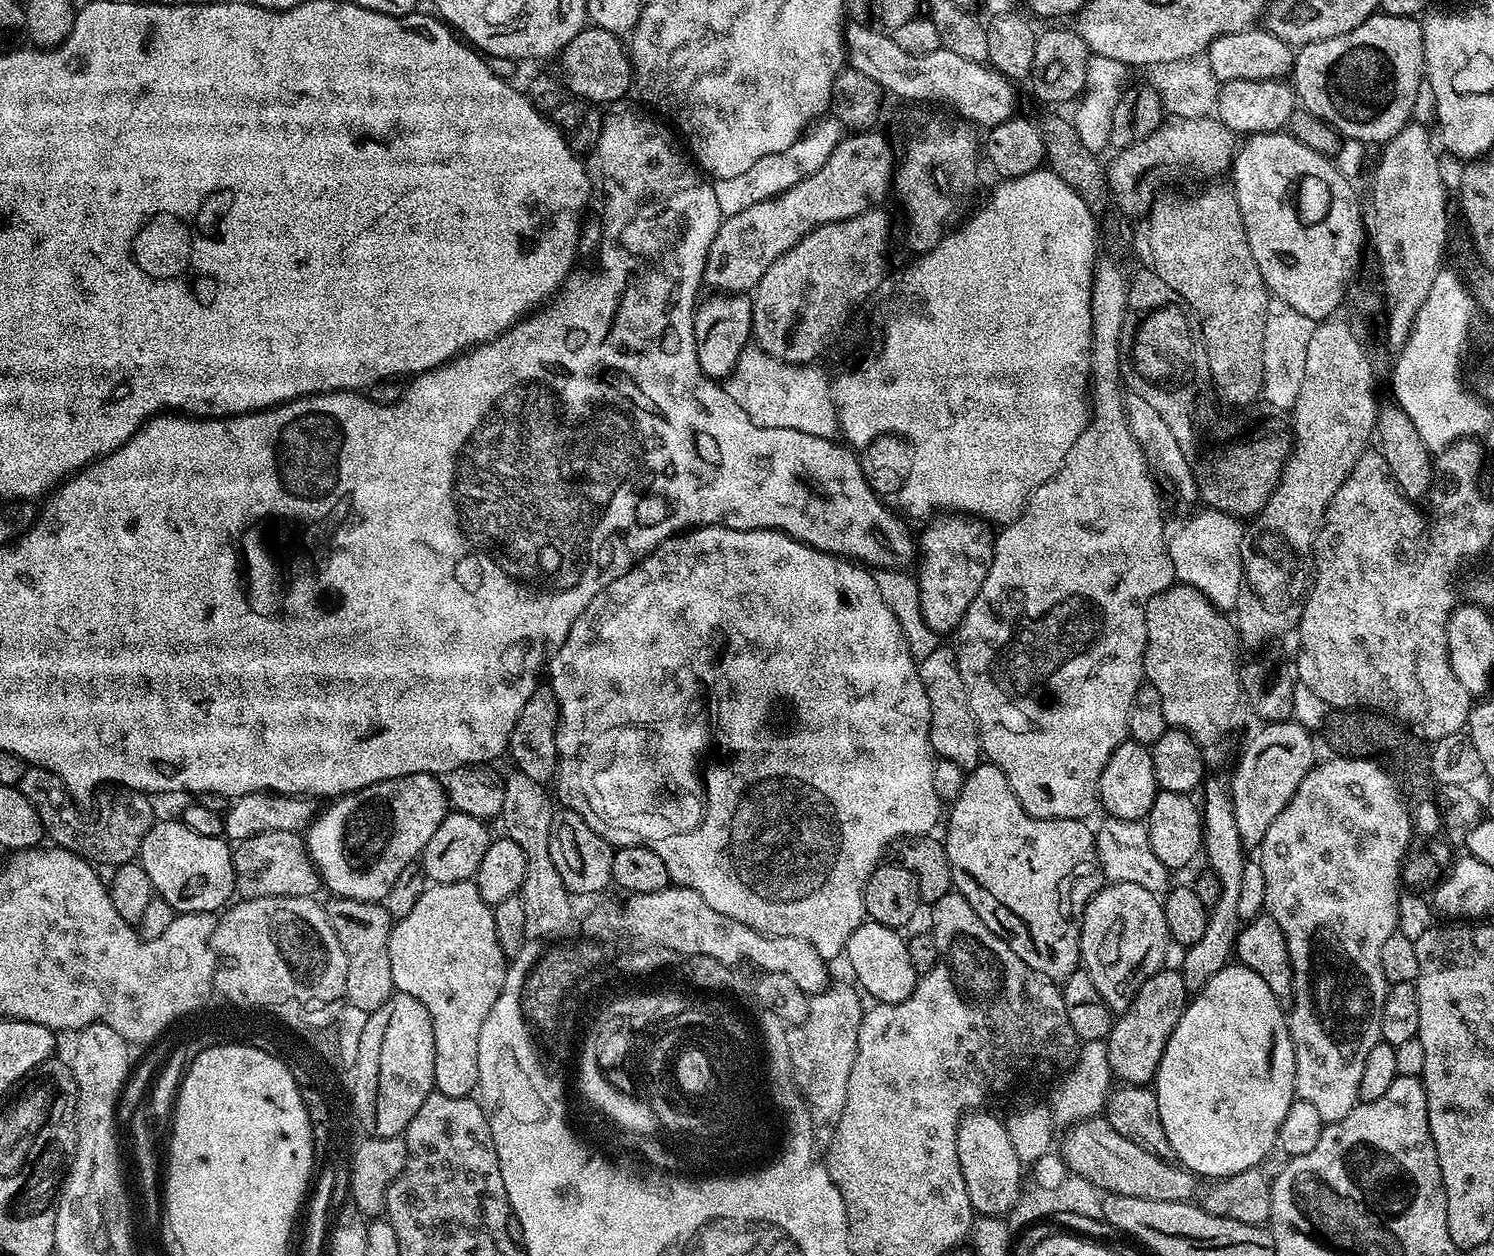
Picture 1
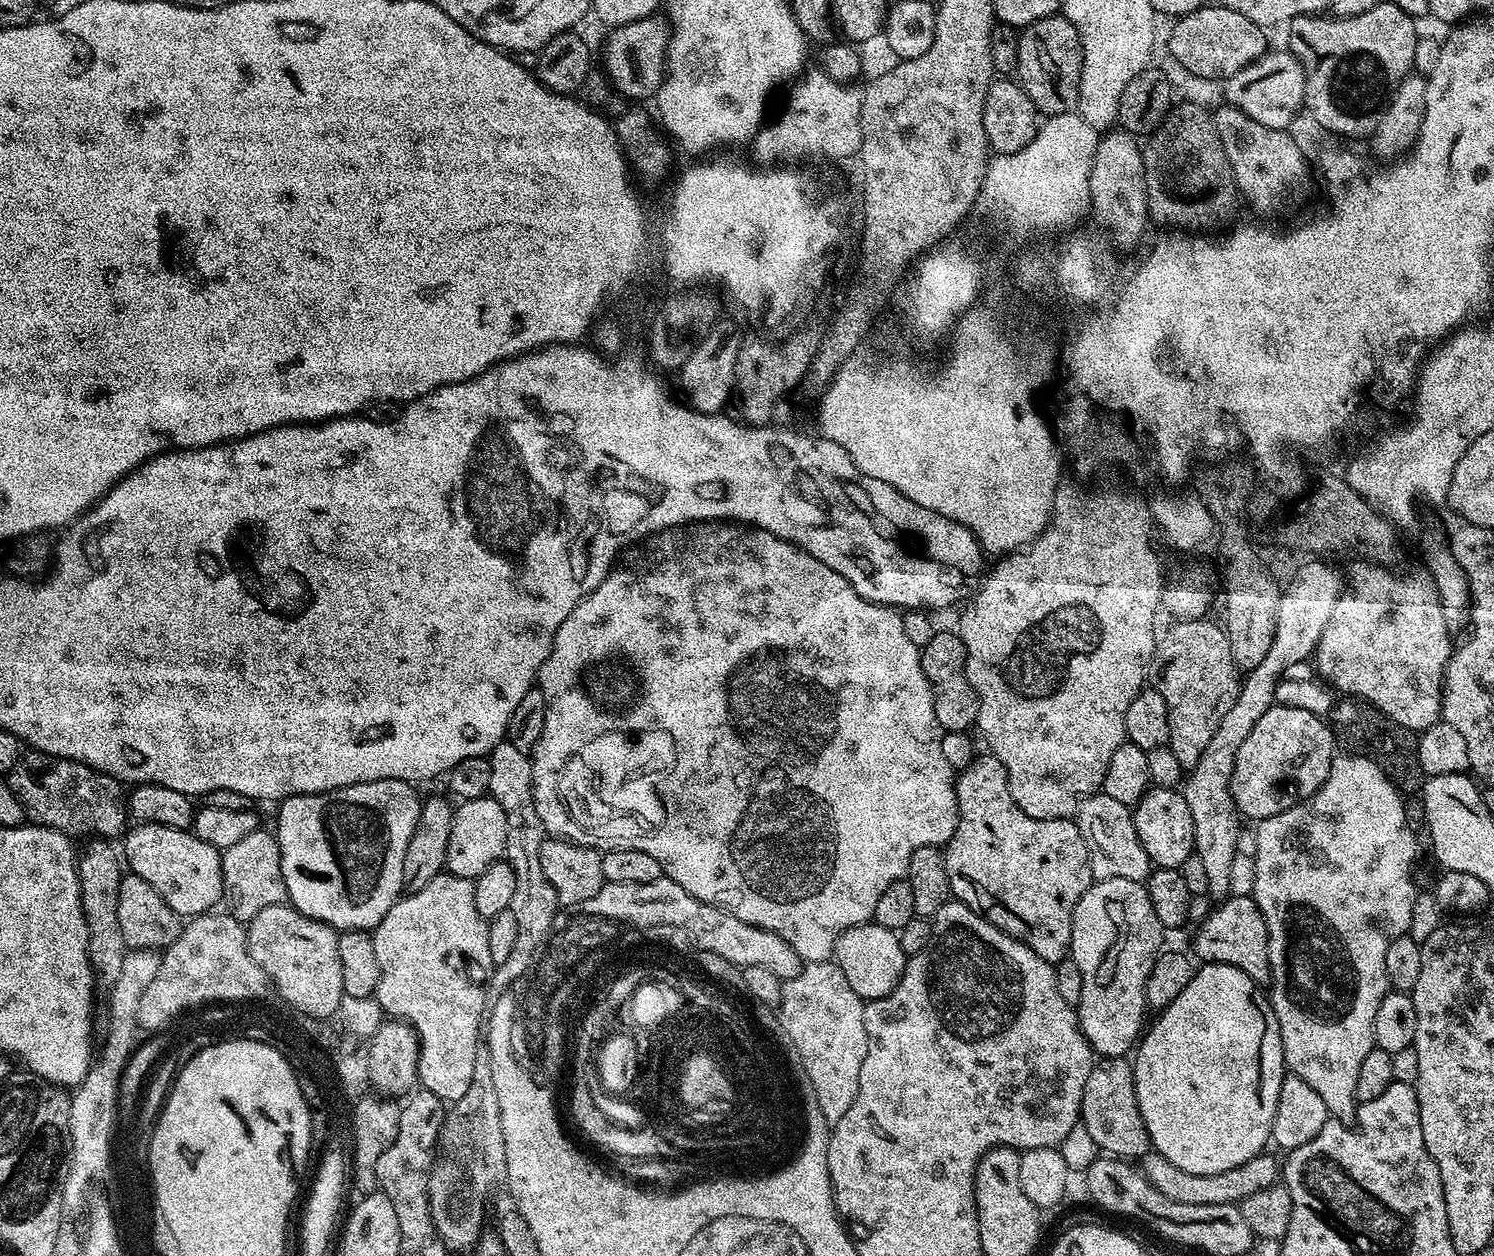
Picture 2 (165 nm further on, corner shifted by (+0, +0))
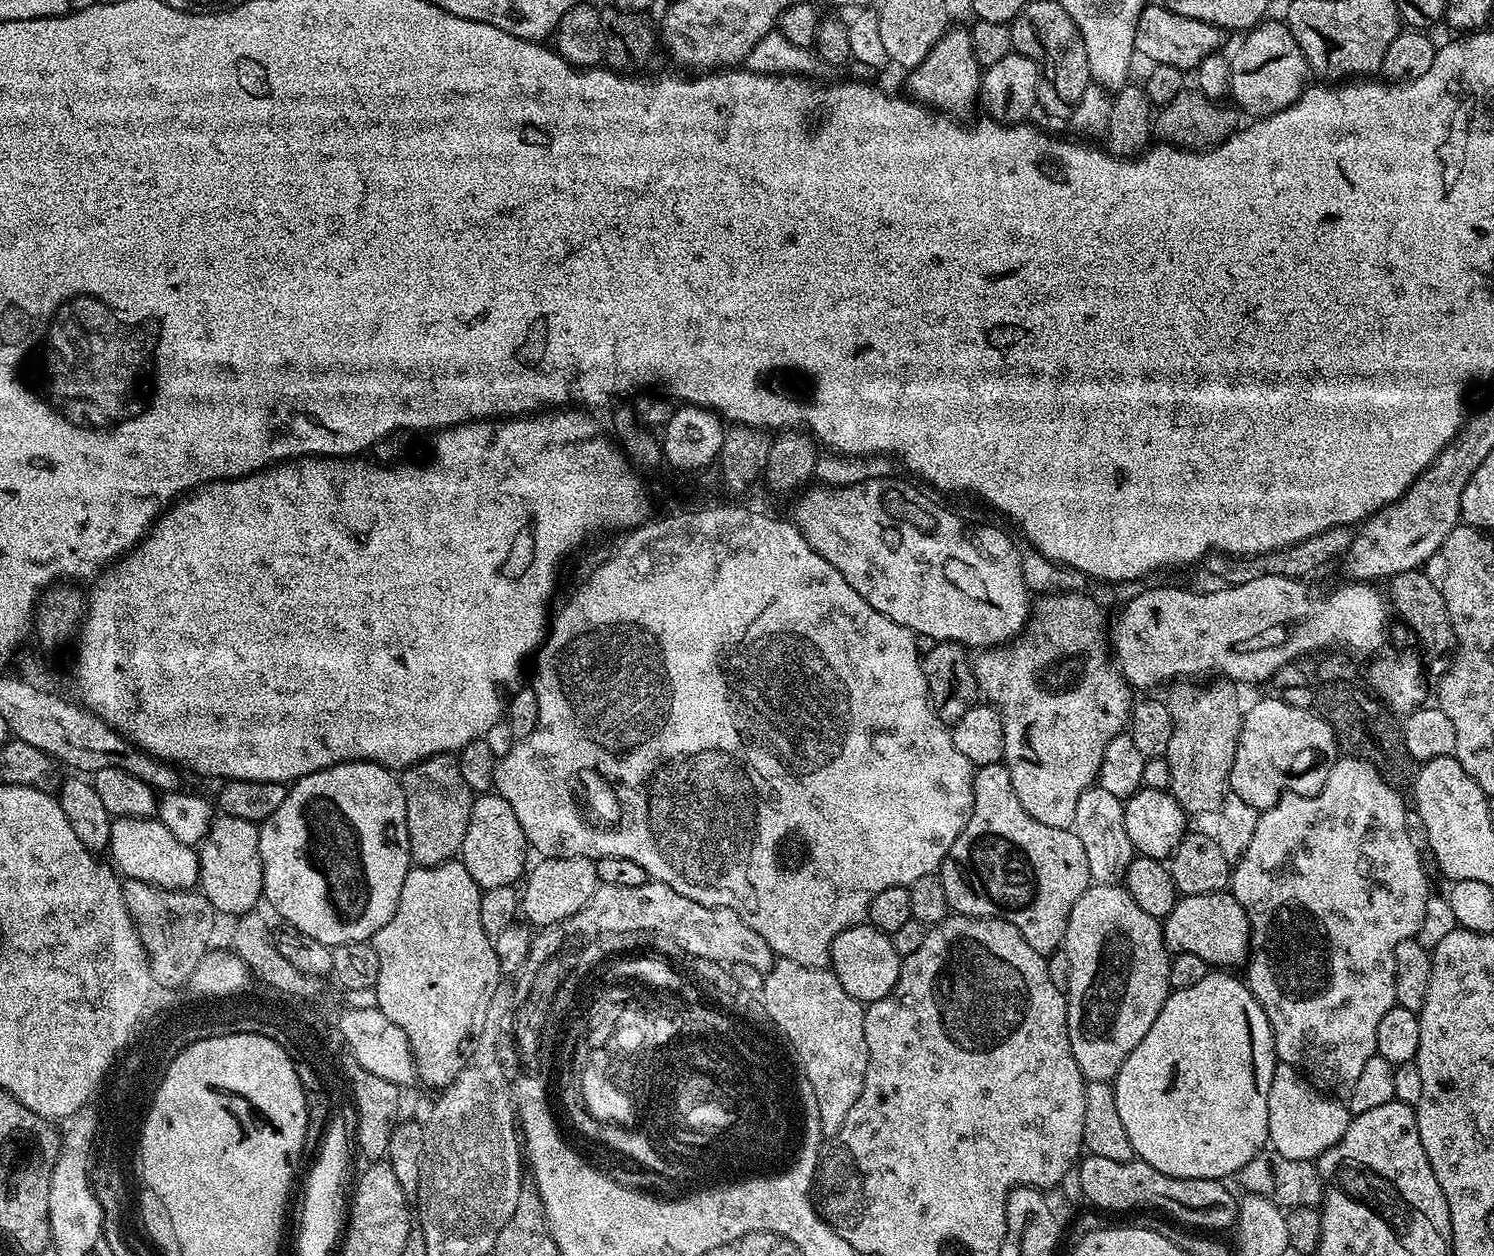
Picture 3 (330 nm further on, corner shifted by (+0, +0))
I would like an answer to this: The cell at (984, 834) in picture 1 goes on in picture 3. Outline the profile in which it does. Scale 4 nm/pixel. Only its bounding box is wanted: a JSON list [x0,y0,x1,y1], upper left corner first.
[938,763,1092,954]

